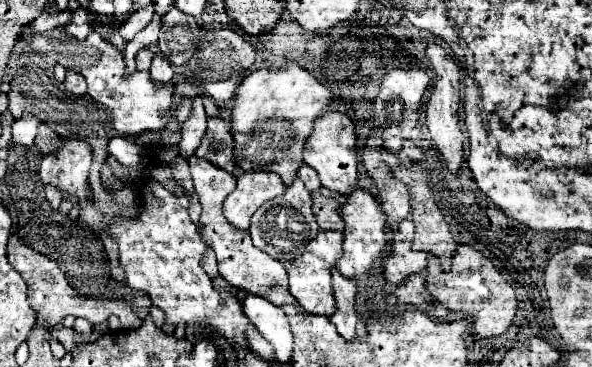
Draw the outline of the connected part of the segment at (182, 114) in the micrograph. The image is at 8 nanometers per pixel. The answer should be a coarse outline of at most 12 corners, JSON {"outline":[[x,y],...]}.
{"outline":[[183,97],[175,109],[179,127],[191,117],[191,99]]}

